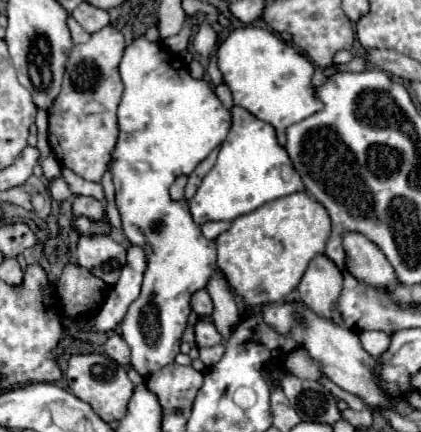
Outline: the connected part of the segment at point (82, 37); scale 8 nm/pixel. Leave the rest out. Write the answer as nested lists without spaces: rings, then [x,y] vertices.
[[[72,17],[68,19],[68,27],[70,27],[70,33],[72,33],[72,41],[74,41],[74,43],[84,43],[84,41],[88,41],[90,35],[88,35]]]

